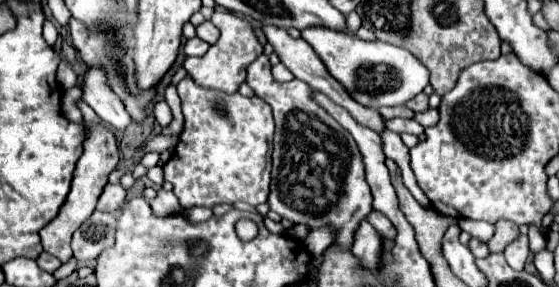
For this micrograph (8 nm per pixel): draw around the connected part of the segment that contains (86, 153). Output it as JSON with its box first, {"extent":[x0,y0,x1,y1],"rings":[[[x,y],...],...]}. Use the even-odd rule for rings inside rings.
{"extent":[41,121,119,263],"rings":[[[85,121],[81,123],[85,139],[83,139],[83,155],[77,161],[75,173],[73,173],[73,181],[71,181],[71,191],[67,195],[67,201],[63,203],[59,215],[49,221],[43,229],[41,229],[41,245],[47,253],[51,253],[53,257],[57,257],[61,263],[71,259],[71,235],[73,231],[91,217],[91,213],[95,211],[95,205],[103,193],[103,187],[107,185],[107,175],[117,167],[119,163],[119,147],[117,147],[117,139],[113,135],[113,131],[109,131],[109,127],[105,127],[103,123],[93,123],[87,125]]]}

